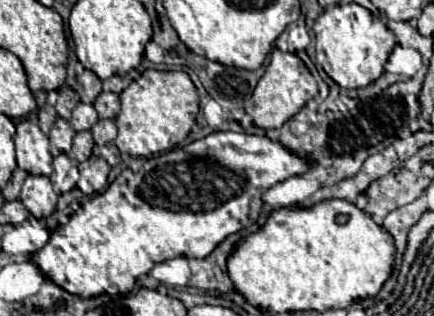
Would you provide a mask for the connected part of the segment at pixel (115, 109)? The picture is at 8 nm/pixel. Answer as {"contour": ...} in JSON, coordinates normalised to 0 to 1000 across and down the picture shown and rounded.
{"contour":[[[235,291],[221,323],[217,323],[217,342],[226,354],[230,373],[253,373],[263,380],[276,354],[276,310],[272,297],[258,297],[258,291]]]}

